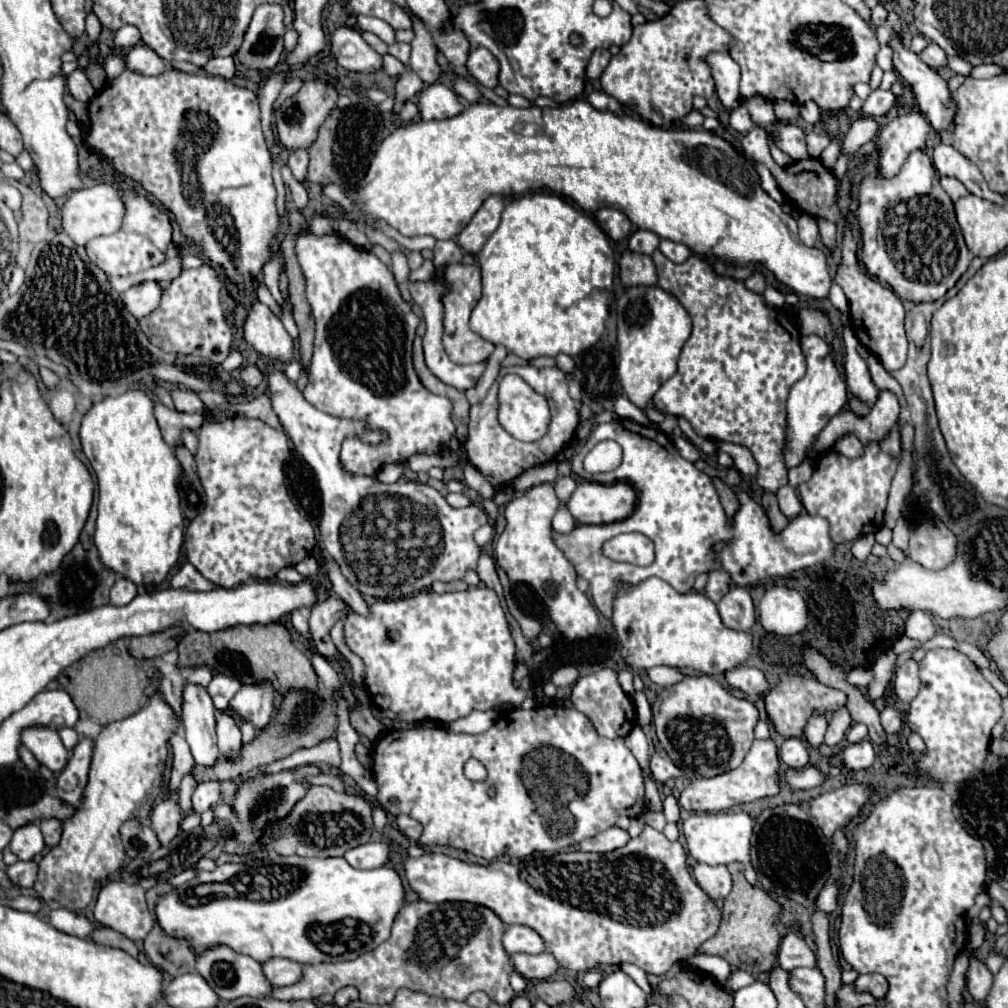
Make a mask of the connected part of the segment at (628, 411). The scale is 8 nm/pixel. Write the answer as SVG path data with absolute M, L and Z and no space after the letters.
M622 394L614 404L616 404L616 406L614 406L614 412L616 412L620 418L630 418L630 420L634 420L634 422L638 422L638 424L650 426L650 420L646 418L646 414L644 414L636 404L632 404L626 394Z

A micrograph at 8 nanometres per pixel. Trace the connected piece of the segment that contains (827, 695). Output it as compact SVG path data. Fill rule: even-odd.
M784 672L778 676L778 682L772 686L772 690L764 698L768 718L774 724L776 732L784 738L800 738L804 734L804 728L806 728L810 714L824 714L824 716L832 714L838 708L842 708L846 704L846 700L848 698L842 690L830 688L812 676L784 674Z

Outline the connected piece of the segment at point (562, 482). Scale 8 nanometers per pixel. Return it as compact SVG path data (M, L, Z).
M562 476L562 478L558 478L554 488L556 488L556 494L560 500L568 500L572 496L572 492L576 490L576 480L570 476Z

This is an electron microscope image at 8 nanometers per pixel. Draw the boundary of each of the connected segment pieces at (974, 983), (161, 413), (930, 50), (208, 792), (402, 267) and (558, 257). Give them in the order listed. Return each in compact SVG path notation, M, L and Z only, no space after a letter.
M970 952L970 966L968 966L968 972L966 972L966 986L968 986L970 996L978 1004L986 1000L986 996L988 996L988 992L992 988L992 974L990 974L990 970L972 952Z
M160 402L156 404L154 414L156 414L158 426L162 430L162 438L170 448L182 446L182 430L184 428L196 432L202 426L202 416L200 414L188 414L188 412L170 410Z
M934 42L920 54L920 58L922 58L930 68L934 68L934 70L946 68L946 62L948 62L946 52L944 52L938 44L934 44Z
M202 782L192 794L192 808L196 814L206 812L216 800L220 798L220 784L218 782Z
M394 252L392 254L392 272L394 272L396 284L402 284L402 282L408 280L410 268L408 268L408 262L406 262L406 256L404 254L400 254L400 252Z
M530 192L509 201L500 226L476 258L482 268L482 298L472 310L470 328L494 346L504 346L524 360L558 356L560 352L577 356L592 348L604 334L609 317L608 293L615 275L614 252L595 219L568 200L556 194Z

